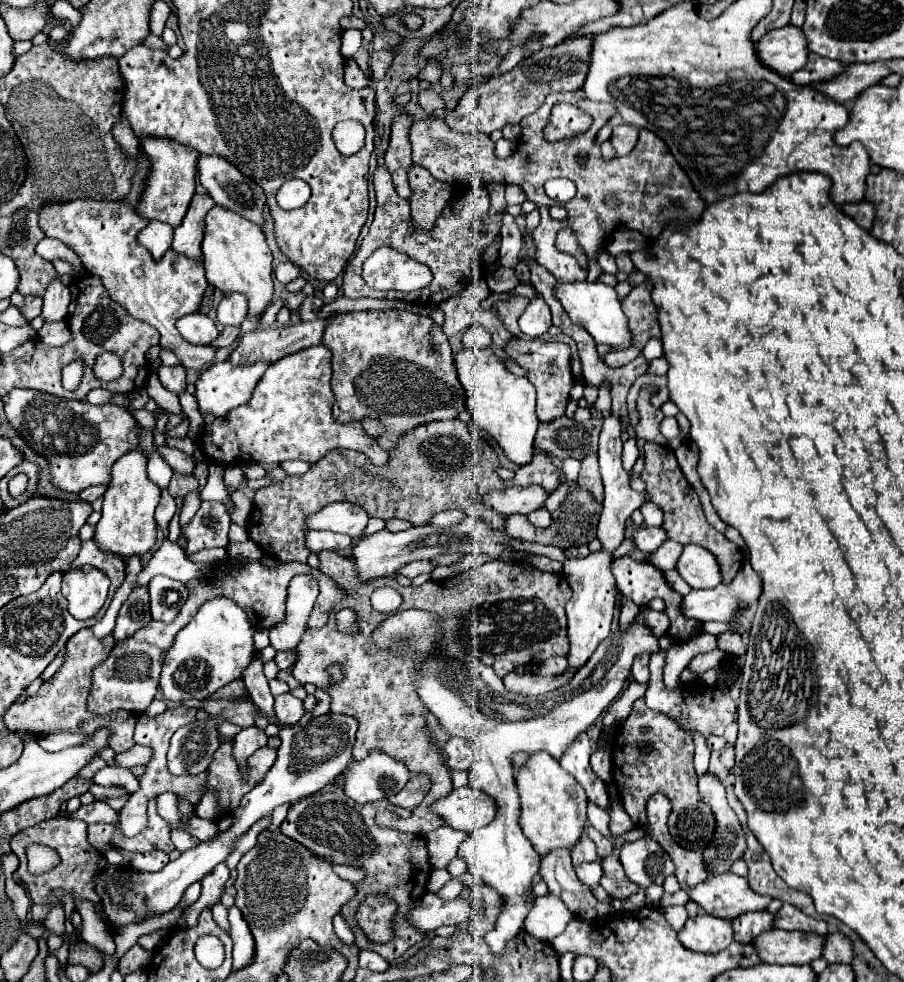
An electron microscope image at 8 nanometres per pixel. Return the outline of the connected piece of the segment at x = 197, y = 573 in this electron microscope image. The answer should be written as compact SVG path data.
M168 539L162 543L162 547L152 555L148 565L138 575L138 585L148 585L148 581L154 575L168 575L172 579L178 579L182 583L188 583L192 579L204 579L210 575L210 565L200 565L188 561L182 547L172 545Z

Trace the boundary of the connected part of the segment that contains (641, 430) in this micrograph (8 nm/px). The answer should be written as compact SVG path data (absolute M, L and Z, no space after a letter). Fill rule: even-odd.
M644 387L640 391L637 400L637 409L639 412L638 427L635 427L636 436L638 439L646 441L654 441L660 445L666 445L668 441L664 439L664 435L660 432L660 421L664 419L664 413L650 403L652 397L652 387Z

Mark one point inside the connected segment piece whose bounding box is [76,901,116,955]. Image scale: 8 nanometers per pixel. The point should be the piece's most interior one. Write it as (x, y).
(94, 933)

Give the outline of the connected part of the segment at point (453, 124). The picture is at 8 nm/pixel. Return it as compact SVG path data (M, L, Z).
M592 37L562 41L556 47L546 47L536 55L522 59L510 73L490 79L482 85L470 85L460 97L456 109L444 117L446 125L460 133L484 133L490 135L502 129L506 123L520 123L526 115L534 113L546 99L548 93L556 91L578 91L584 85L588 73L588 55Z

